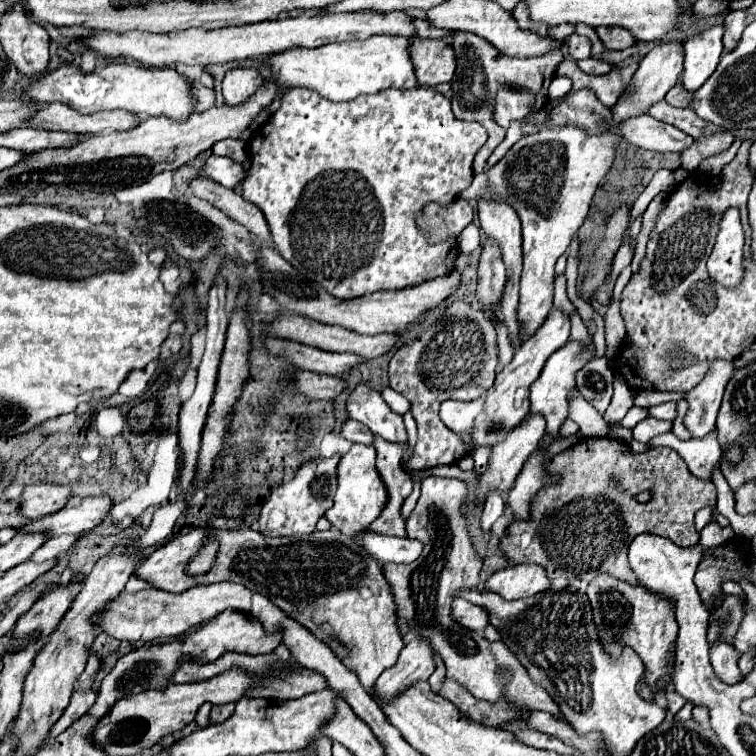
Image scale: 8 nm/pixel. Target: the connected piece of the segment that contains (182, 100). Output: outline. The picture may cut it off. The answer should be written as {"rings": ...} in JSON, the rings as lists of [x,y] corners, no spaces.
{"rings":[[[109,63],[95,67],[93,73],[83,73],[75,65],[65,65],[53,73],[43,75],[37,83],[25,87],[29,99],[43,103],[65,103],[79,113],[95,113],[105,109],[123,109],[129,113],[147,113],[149,117],[169,117],[173,121],[185,121],[195,111],[193,81],[171,67],[141,67],[135,63]]]}

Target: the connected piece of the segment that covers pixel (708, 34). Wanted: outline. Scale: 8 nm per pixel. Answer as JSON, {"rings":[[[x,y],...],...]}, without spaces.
{"rings":[[[717,25],[683,43],[685,63],[679,83],[687,91],[697,91],[713,75],[713,69],[717,69],[717,61],[721,59],[723,53],[721,37],[723,27]]]}

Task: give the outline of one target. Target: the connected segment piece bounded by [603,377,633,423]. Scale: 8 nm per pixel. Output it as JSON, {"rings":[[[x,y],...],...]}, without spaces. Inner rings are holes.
{"rings":[[[615,377],[615,395],[611,399],[611,405],[607,407],[607,411],[603,413],[603,419],[607,423],[611,421],[621,421],[625,417],[625,413],[633,407],[633,395],[629,391],[629,387],[623,387],[625,383],[621,381],[621,377]]]}

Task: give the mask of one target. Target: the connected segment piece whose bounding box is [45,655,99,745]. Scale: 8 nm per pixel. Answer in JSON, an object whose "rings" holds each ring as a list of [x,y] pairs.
{"rings":[[[89,655],[87,667],[85,667],[85,671],[81,673],[81,677],[79,677],[79,681],[77,681],[77,689],[73,691],[71,703],[69,703],[69,707],[63,711],[63,715],[59,717],[57,725],[53,725],[53,729],[49,731],[49,737],[47,737],[45,745],[53,743],[59,733],[63,733],[73,721],[77,721],[79,717],[83,717],[83,715],[93,707],[93,703],[95,703],[95,699],[97,699],[97,693],[95,693],[95,689],[93,689],[93,679],[95,679],[97,669],[99,669],[99,657]]]}

